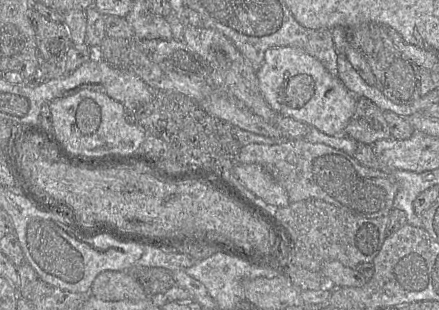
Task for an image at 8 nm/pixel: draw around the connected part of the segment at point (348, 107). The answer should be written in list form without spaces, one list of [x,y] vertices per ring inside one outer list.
[[[280,46],[267,49],[263,64],[255,73],[260,91],[271,109],[279,115],[288,116],[310,127],[315,127],[327,135],[343,134],[355,112],[358,98],[345,87],[338,76],[333,76],[318,59],[300,48]]]

